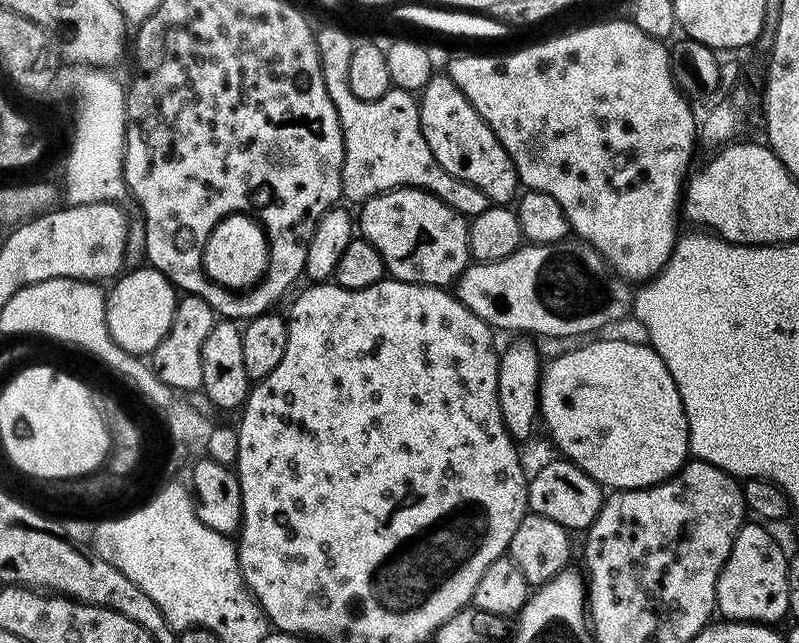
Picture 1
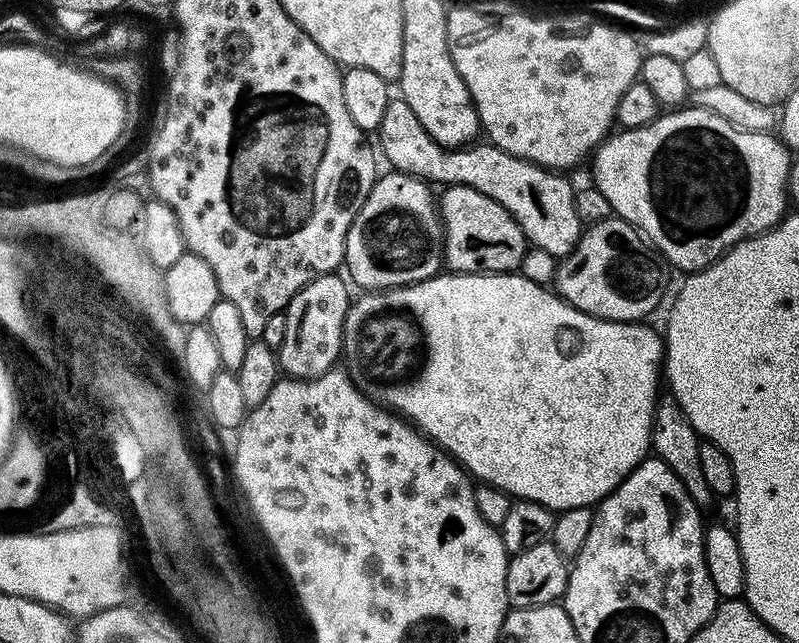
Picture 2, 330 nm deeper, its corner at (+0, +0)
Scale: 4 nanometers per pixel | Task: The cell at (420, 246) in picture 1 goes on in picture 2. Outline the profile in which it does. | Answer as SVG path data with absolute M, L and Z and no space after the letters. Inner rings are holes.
M454 184L439 193L438 211L444 226L444 264L449 273L512 274L519 269L530 245L518 222L494 198L486 198L470 186Z

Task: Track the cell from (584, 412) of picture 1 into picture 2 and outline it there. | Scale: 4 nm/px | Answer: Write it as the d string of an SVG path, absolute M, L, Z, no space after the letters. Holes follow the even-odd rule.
M437 274L417 284L368 290L360 294L357 300L355 297L348 305L344 323L342 364L350 379L369 400L375 400L381 408L411 421L432 443L448 453L469 477L475 478L480 484L494 486L516 500L538 502L559 514L599 504L642 461L649 459L652 419L658 399L656 387L662 384L664 340L661 333L659 336L646 325L644 322L594 318L561 300L555 291L545 285L530 282L519 274Z

